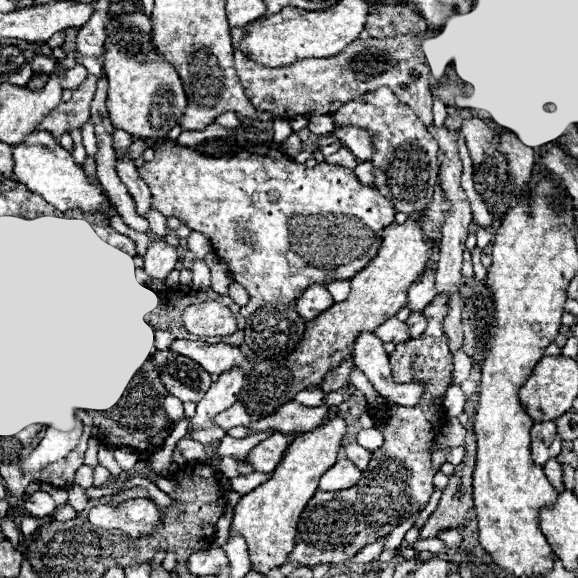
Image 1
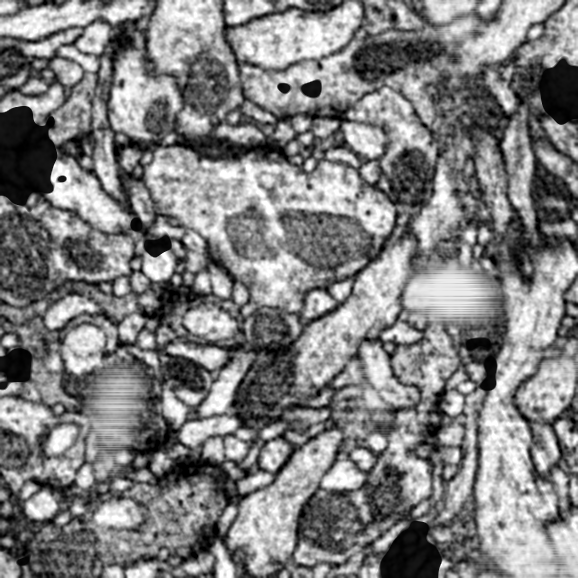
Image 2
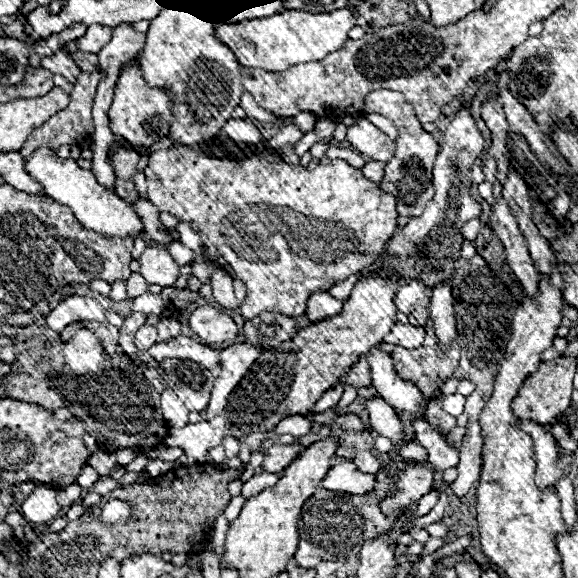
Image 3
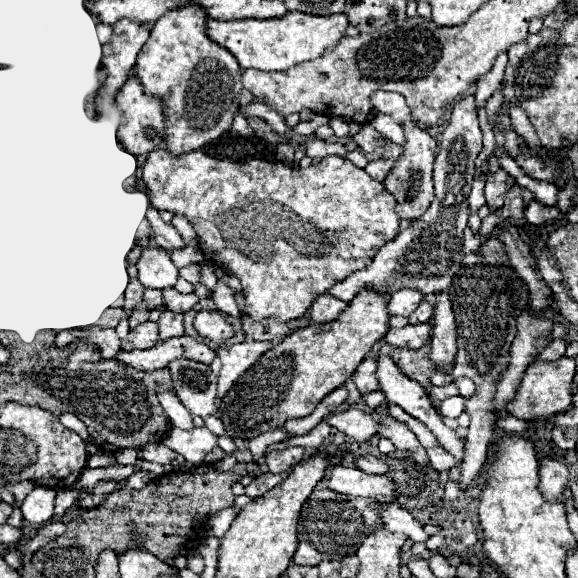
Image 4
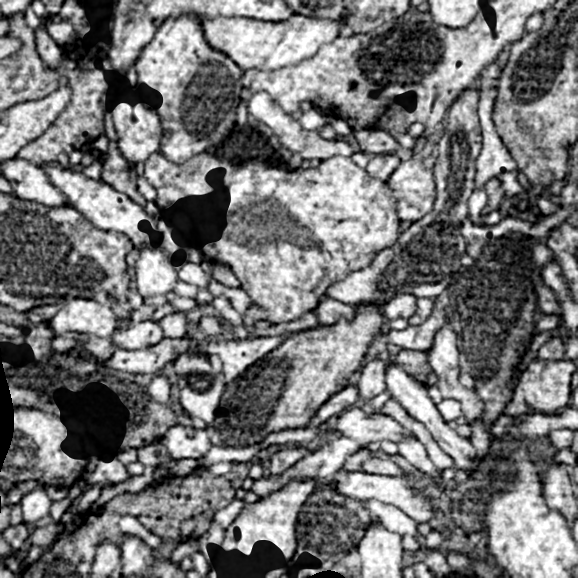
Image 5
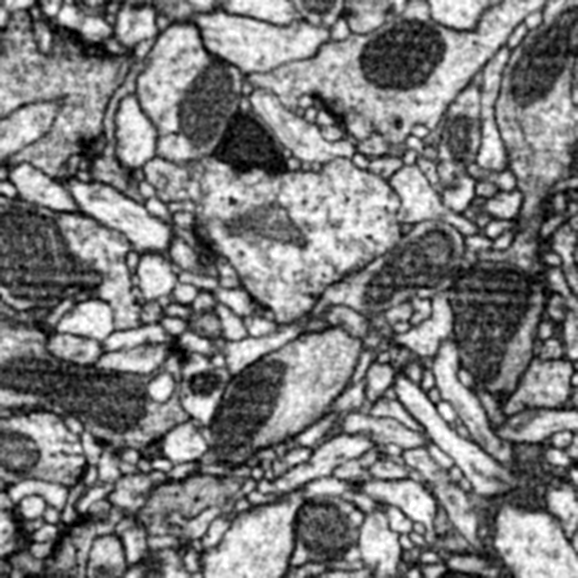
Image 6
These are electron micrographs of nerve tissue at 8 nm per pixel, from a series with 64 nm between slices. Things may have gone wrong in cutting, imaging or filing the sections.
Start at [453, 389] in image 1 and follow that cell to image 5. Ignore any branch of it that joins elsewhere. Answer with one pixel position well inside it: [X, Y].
[450, 410]

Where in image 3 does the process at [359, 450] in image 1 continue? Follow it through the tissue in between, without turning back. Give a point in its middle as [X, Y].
[364, 460]

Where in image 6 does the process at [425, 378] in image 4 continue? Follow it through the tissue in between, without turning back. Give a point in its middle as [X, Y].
[415, 370]

